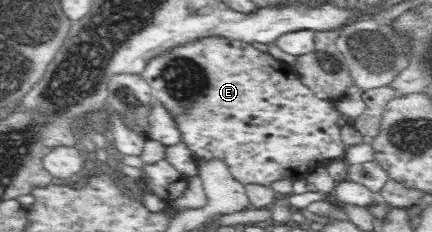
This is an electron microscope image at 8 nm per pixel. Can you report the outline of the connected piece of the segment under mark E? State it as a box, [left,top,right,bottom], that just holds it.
[140,37,346,187]

